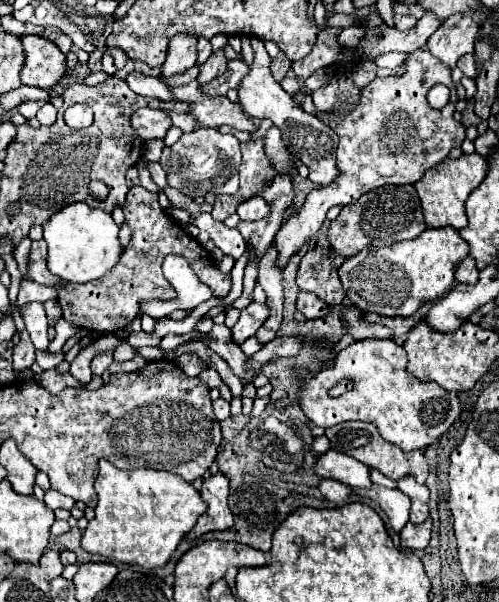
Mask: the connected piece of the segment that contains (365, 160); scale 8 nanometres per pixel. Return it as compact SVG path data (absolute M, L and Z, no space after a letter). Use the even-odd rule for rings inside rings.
M426 48L416 50L406 60L406 72L402 76L376 78L366 88L362 88L360 102L352 112L328 120L330 128L340 138L336 150L340 178L336 178L330 186L312 190L306 196L304 206L298 212L294 212L276 232L272 242L272 246L278 252L276 266L284 270L290 258L296 252L300 252L300 248L310 238L316 236L322 222L326 220L326 212L332 206L346 206L350 202L356 202L362 194L380 186L416 184L424 176L424 172L440 164L452 148L462 146L466 130L460 122L452 118L456 100L458 96L454 82L450 78L450 68L444 66ZM438 82L450 88L450 102L444 108L434 110L430 108L426 94Z

